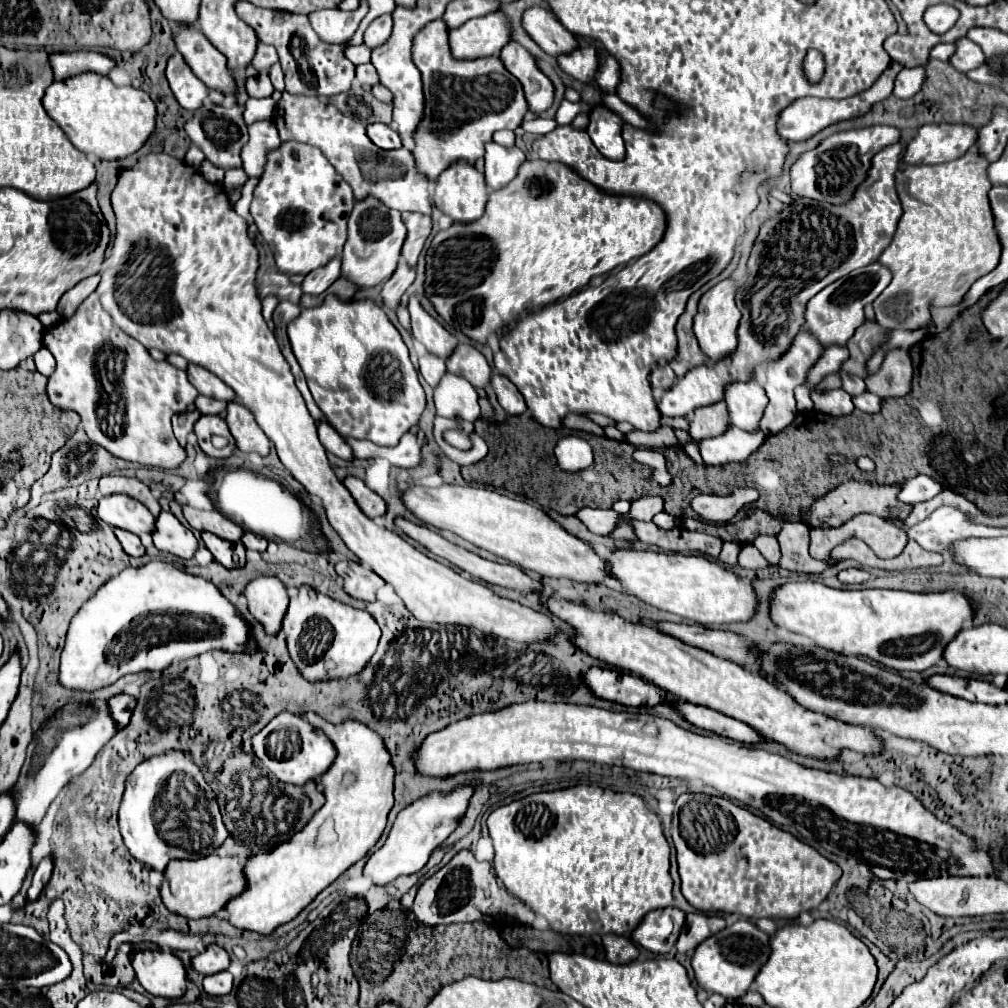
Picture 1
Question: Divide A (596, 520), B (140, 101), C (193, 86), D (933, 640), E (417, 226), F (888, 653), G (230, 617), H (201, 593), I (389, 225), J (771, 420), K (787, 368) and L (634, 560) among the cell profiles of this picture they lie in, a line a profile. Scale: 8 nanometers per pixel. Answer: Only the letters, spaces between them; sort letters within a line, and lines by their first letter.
A
B
C
D F
E
G H
I
J K
L

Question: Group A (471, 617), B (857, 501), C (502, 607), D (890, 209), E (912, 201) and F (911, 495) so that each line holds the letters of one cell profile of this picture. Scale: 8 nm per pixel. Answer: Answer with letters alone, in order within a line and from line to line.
A C
B
D
E
F

